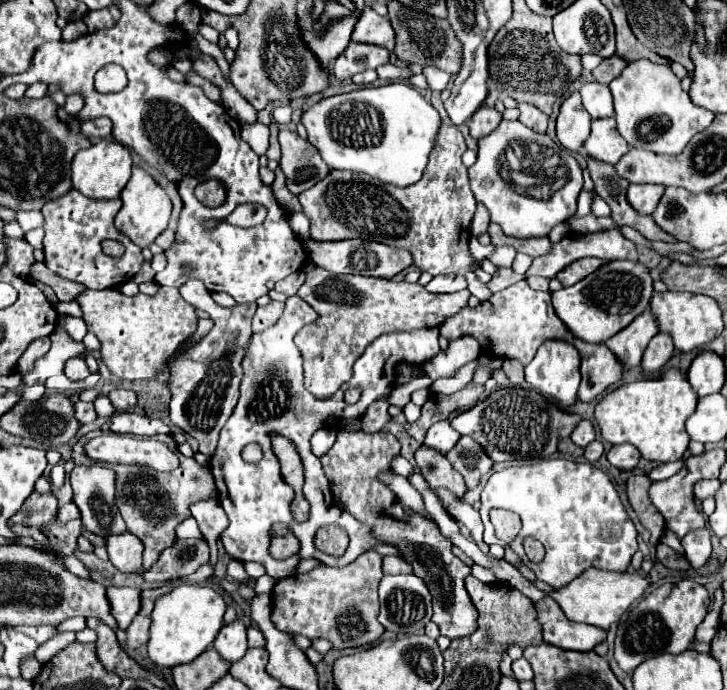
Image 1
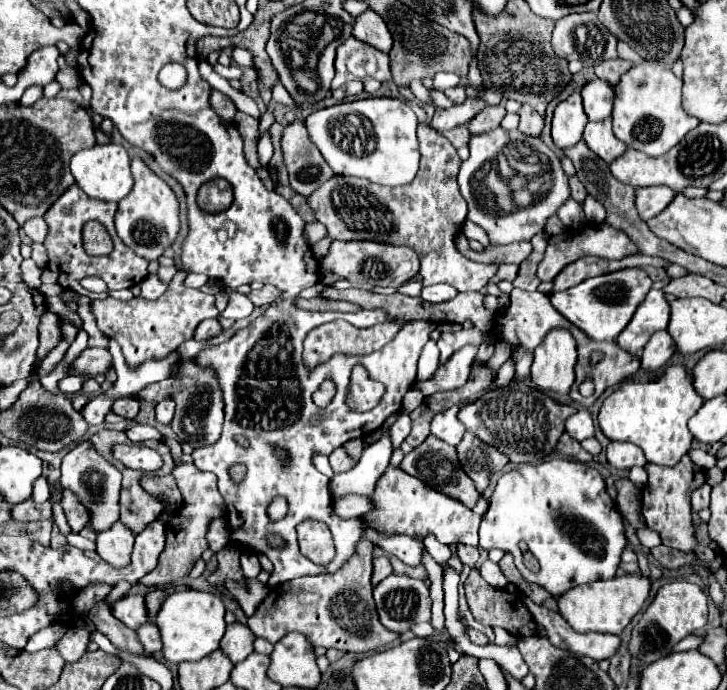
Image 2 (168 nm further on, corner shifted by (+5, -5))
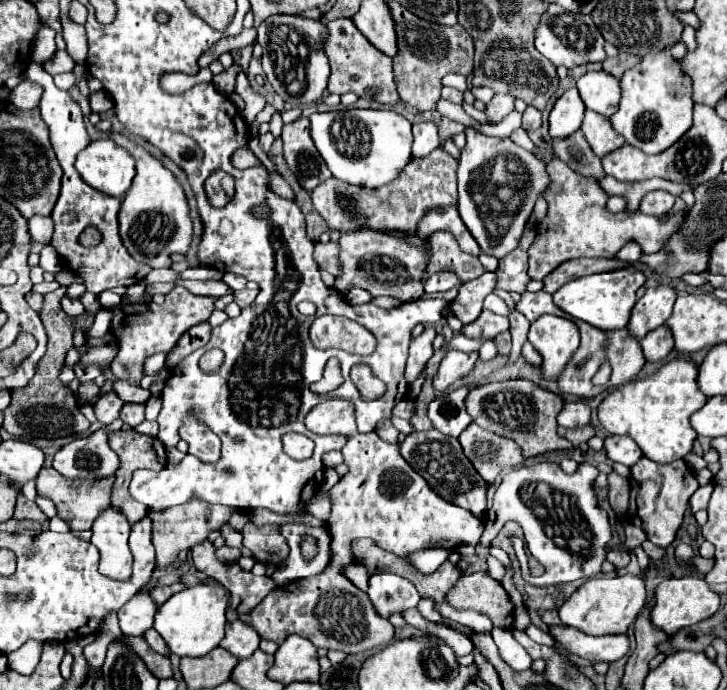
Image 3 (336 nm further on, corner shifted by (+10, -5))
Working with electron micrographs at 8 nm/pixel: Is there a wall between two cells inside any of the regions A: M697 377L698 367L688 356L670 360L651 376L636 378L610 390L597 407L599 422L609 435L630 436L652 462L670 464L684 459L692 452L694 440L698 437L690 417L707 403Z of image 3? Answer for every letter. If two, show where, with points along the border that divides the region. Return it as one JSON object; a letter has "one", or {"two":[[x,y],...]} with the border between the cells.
{"A":"one"}

